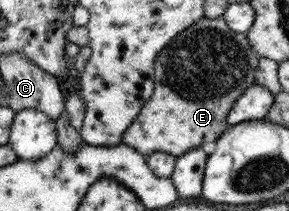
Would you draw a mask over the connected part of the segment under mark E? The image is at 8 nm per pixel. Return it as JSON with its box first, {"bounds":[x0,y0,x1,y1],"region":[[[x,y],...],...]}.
{"bounds":[122,16,259,156],"region":[[[222,16],[198,20],[193,26],[180,32],[160,51],[155,62],[155,91],[144,103],[138,117],[122,133],[122,142],[144,156],[152,152],[164,152],[181,156],[186,151],[200,147],[202,143],[216,141],[229,126],[226,117],[238,96],[255,82],[259,53],[252,48],[246,33],[230,29]]]}

